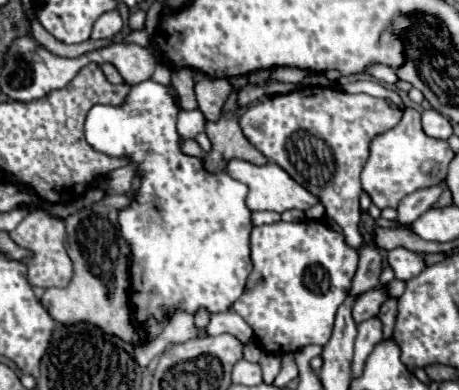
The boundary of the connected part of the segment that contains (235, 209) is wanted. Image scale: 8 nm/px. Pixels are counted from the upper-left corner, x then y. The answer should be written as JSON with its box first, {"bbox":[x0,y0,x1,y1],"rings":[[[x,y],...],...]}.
{"bbox":[84,80,254,340],"rings":[[[144,80],[130,86],[130,92],[120,106],[94,104],[84,122],[86,142],[94,150],[114,158],[128,158],[138,166],[136,172],[140,174],[140,188],[130,194],[130,204],[118,212],[118,224],[130,246],[130,300],[136,308],[132,314],[136,328],[144,330],[146,340],[158,338],[178,310],[192,316],[198,310],[206,310],[208,314],[228,312],[242,296],[252,272],[250,232],[254,224],[250,218],[252,212],[246,206],[248,186],[230,178],[226,172],[206,172],[202,158],[182,152],[182,140],[176,130],[176,116],[180,108],[174,98],[176,90],[172,86]]]}

